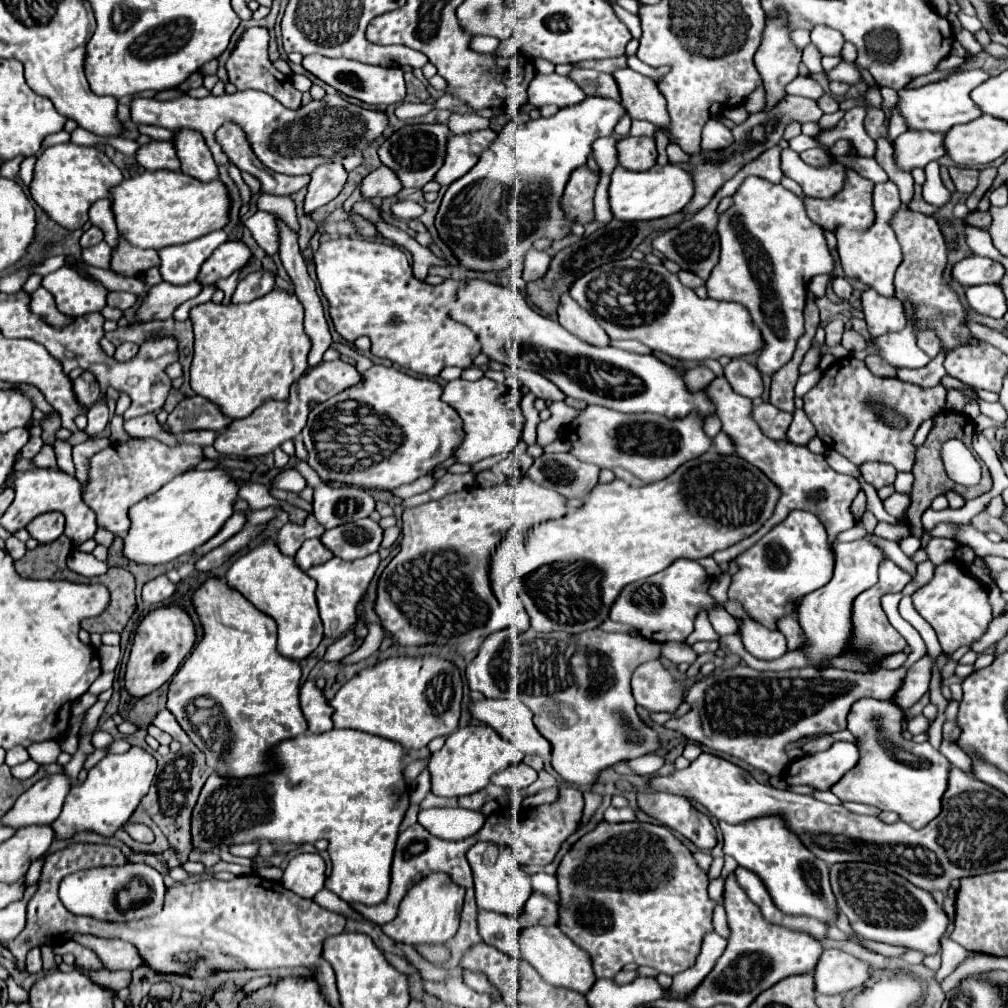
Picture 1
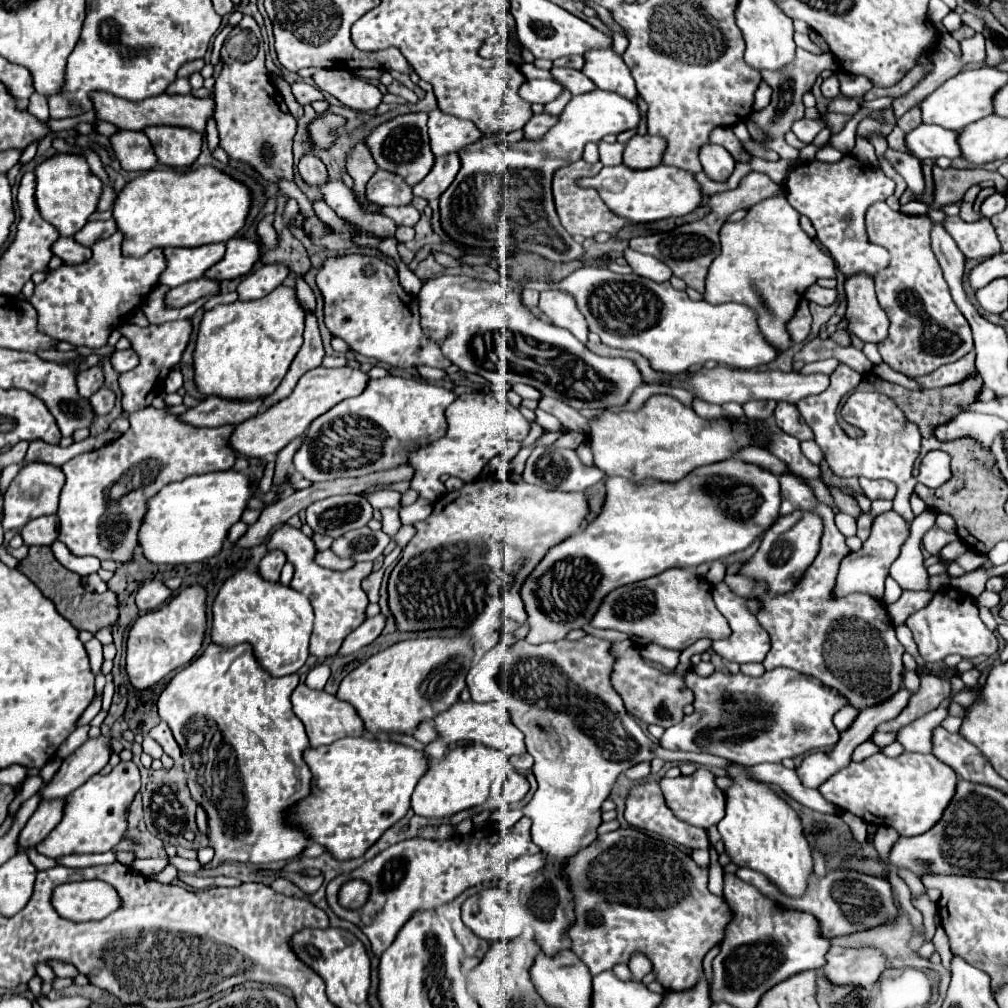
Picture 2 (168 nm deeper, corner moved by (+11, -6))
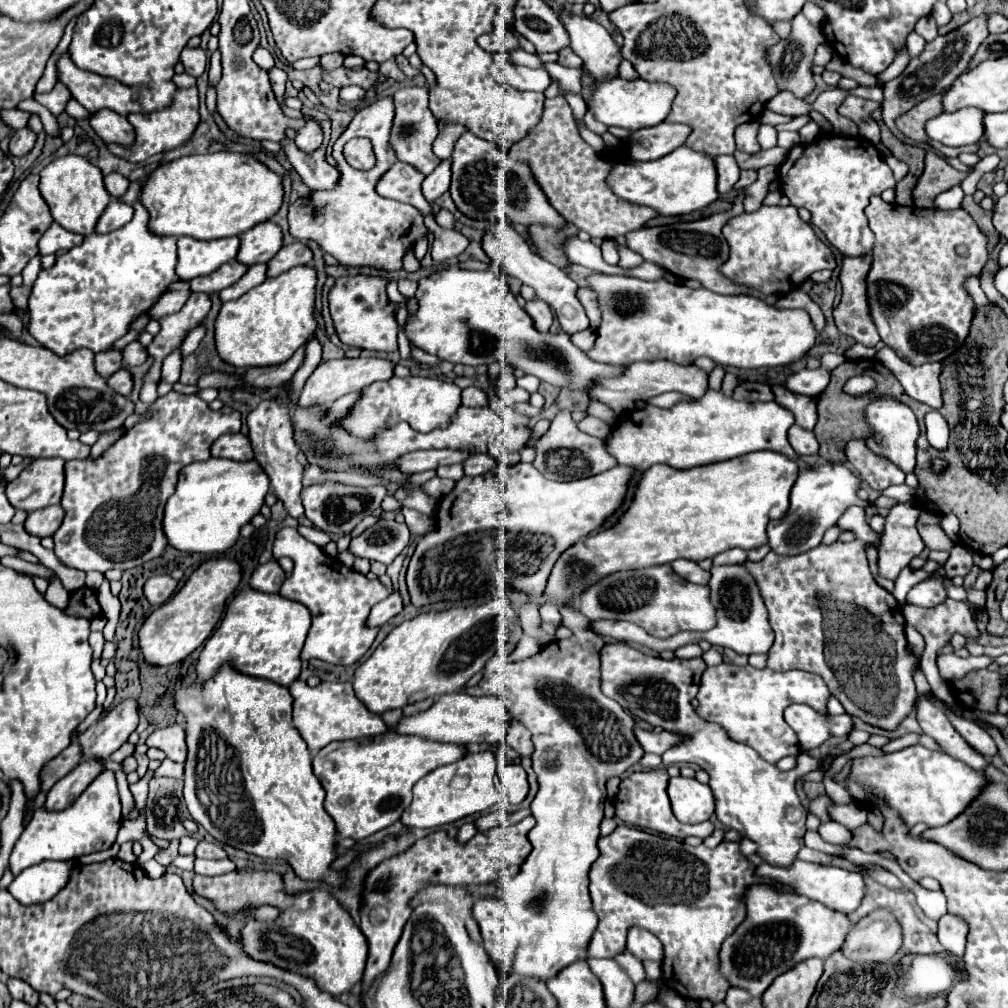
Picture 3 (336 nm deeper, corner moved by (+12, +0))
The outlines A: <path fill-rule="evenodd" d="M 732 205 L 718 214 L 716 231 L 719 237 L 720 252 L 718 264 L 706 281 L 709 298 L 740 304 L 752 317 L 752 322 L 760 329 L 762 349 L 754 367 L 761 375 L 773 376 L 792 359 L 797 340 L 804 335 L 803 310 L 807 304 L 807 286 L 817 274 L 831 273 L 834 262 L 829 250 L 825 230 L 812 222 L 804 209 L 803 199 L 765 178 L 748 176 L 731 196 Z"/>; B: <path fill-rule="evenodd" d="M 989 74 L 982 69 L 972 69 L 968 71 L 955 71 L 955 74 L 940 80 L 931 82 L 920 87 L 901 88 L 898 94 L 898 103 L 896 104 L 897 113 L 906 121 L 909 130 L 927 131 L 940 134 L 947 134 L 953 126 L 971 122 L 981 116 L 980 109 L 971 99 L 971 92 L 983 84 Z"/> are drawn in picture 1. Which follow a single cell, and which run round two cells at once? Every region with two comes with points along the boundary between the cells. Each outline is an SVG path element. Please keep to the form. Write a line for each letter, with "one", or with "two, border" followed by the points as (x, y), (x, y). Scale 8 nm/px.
A: one
B: one

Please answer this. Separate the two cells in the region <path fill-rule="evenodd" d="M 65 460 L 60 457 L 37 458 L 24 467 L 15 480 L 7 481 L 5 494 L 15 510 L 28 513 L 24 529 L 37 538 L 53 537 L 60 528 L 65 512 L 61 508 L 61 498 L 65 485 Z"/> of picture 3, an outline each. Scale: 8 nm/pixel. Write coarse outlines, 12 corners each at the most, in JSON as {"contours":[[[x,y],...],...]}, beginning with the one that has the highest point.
{"contours":[[[37,458],[5,494],[30,513],[61,505],[65,460]],[[61,505],[28,513],[23,526],[37,538],[53,537],[65,512]]]}

